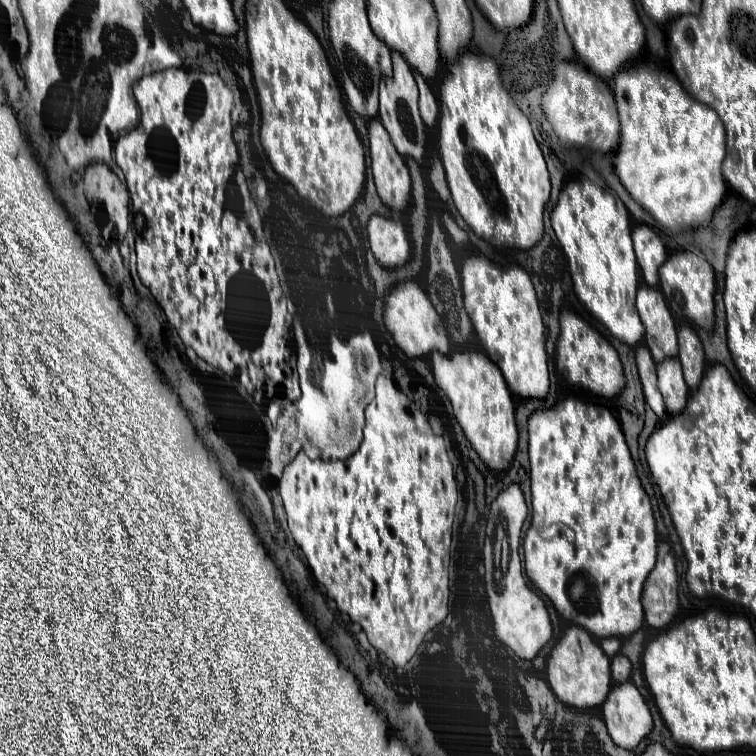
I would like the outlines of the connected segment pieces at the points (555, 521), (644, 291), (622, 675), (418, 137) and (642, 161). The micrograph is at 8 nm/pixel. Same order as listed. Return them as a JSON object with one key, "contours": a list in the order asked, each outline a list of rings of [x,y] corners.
{"contours":[[[[566,397],[552,409],[534,411],[528,433],[532,523],[522,543],[528,579],[550,597],[564,619],[588,629],[594,637],[632,635],[644,623],[640,597],[644,581],[656,565],[656,525],[618,421],[610,409],[594,401]]],[[[640,285],[636,297],[636,309],[646,327],[644,343],[652,351],[652,357],[656,357],[656,363],[668,357],[676,357],[678,353],[676,325],[664,303],[660,289],[650,285]]],[[[622,653],[614,655],[612,657],[612,679],[614,681],[628,681],[630,679],[630,671],[632,671],[632,665],[628,661],[628,657],[624,657]]],[[[398,51],[392,53],[392,63],[394,63],[392,77],[386,77],[386,75],[380,77],[380,113],[378,113],[378,117],[380,117],[382,125],[386,127],[386,131],[390,133],[392,143],[398,149],[398,153],[402,157],[410,155],[416,161],[422,161],[426,135],[424,135],[424,121],[418,113],[418,87],[414,83],[410,65]]],[[[636,63],[616,73],[614,97],[622,125],[614,163],[620,183],[668,231],[708,225],[726,191],[722,177],[726,133],[720,117],[696,101],[670,69],[650,63]]]]}

